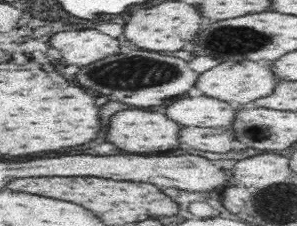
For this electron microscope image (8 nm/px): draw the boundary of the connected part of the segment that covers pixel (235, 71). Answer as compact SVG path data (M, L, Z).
M221 61L215 67L211 67L201 73L195 81L195 89L201 93L195 95L205 95L205 97L213 97L222 102L230 103L232 106L250 105L255 99L267 97L273 91L275 83L279 79L271 73L267 63L262 62L225 62Z

